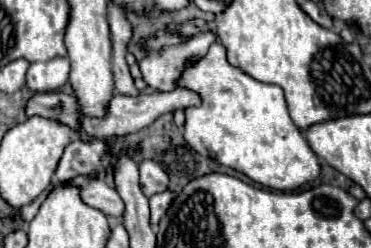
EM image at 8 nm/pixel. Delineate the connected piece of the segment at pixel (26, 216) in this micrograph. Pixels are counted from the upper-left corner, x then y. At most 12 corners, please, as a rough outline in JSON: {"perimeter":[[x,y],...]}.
{"perimeter":[[47,191],[41,193],[41,197],[37,197],[33,203],[25,205],[19,209],[19,217],[23,221],[31,221],[41,203],[47,197]]}

